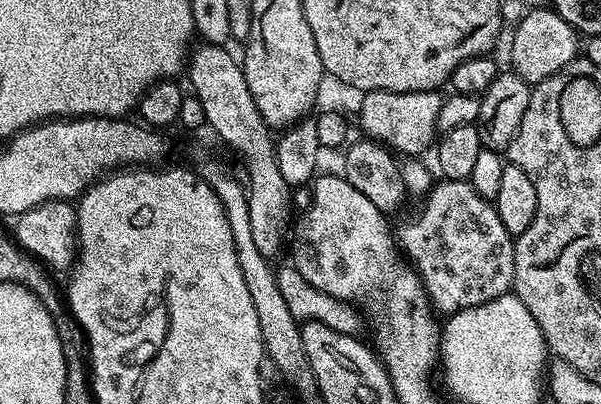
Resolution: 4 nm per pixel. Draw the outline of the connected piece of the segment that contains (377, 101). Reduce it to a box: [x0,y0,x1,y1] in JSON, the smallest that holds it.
[357,89,444,155]

